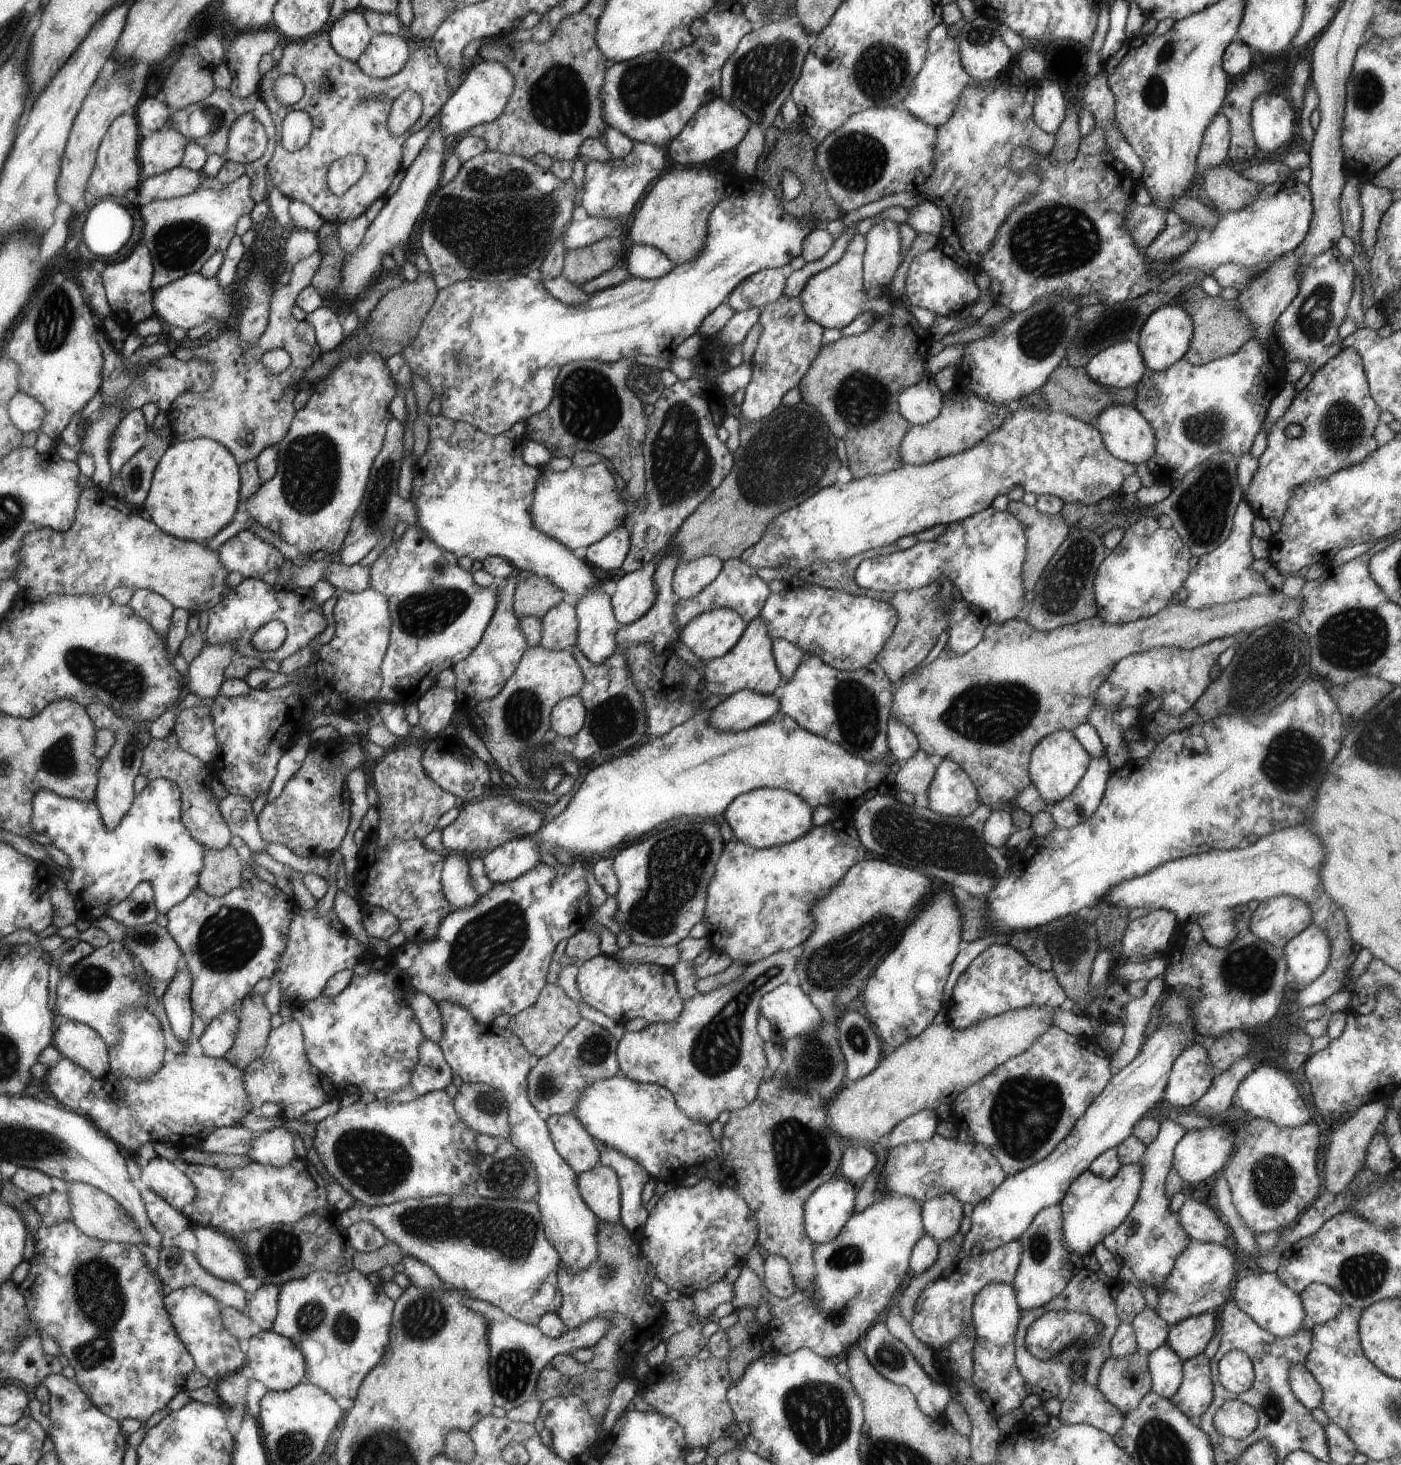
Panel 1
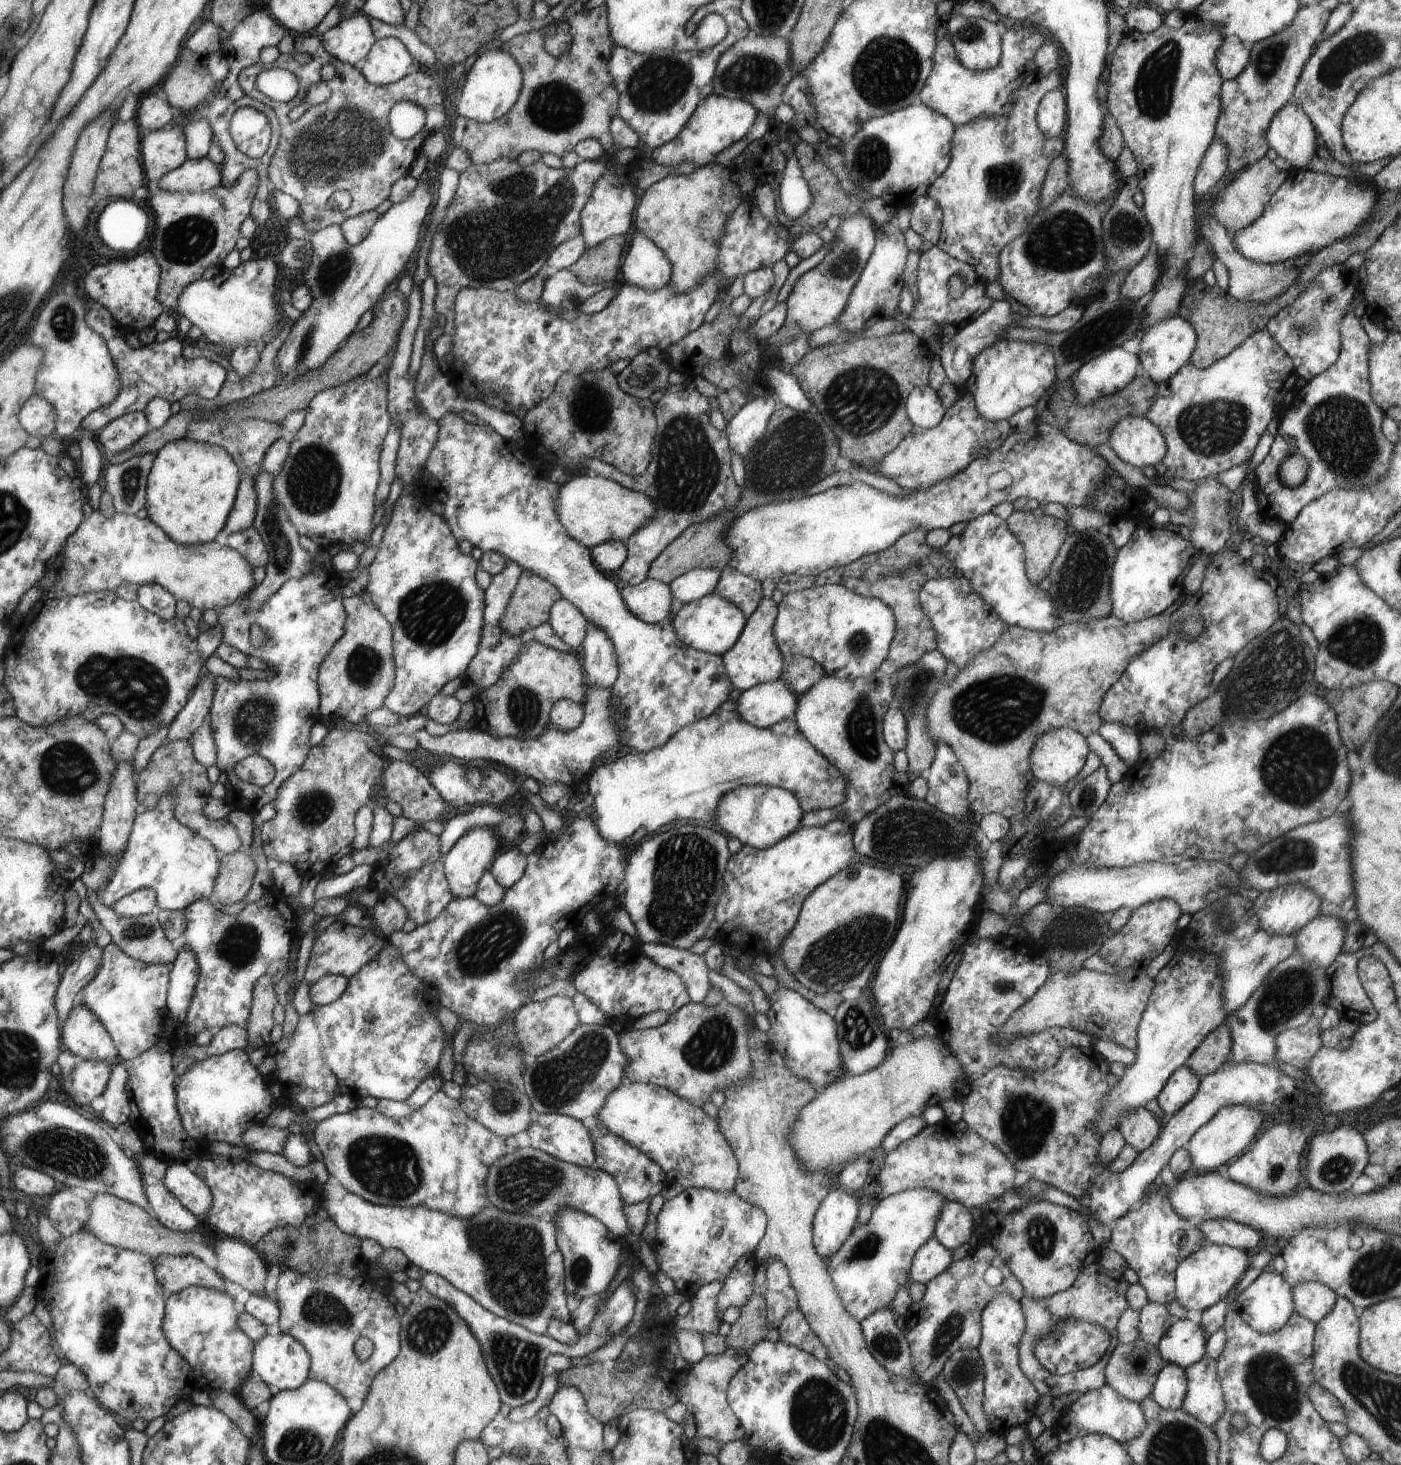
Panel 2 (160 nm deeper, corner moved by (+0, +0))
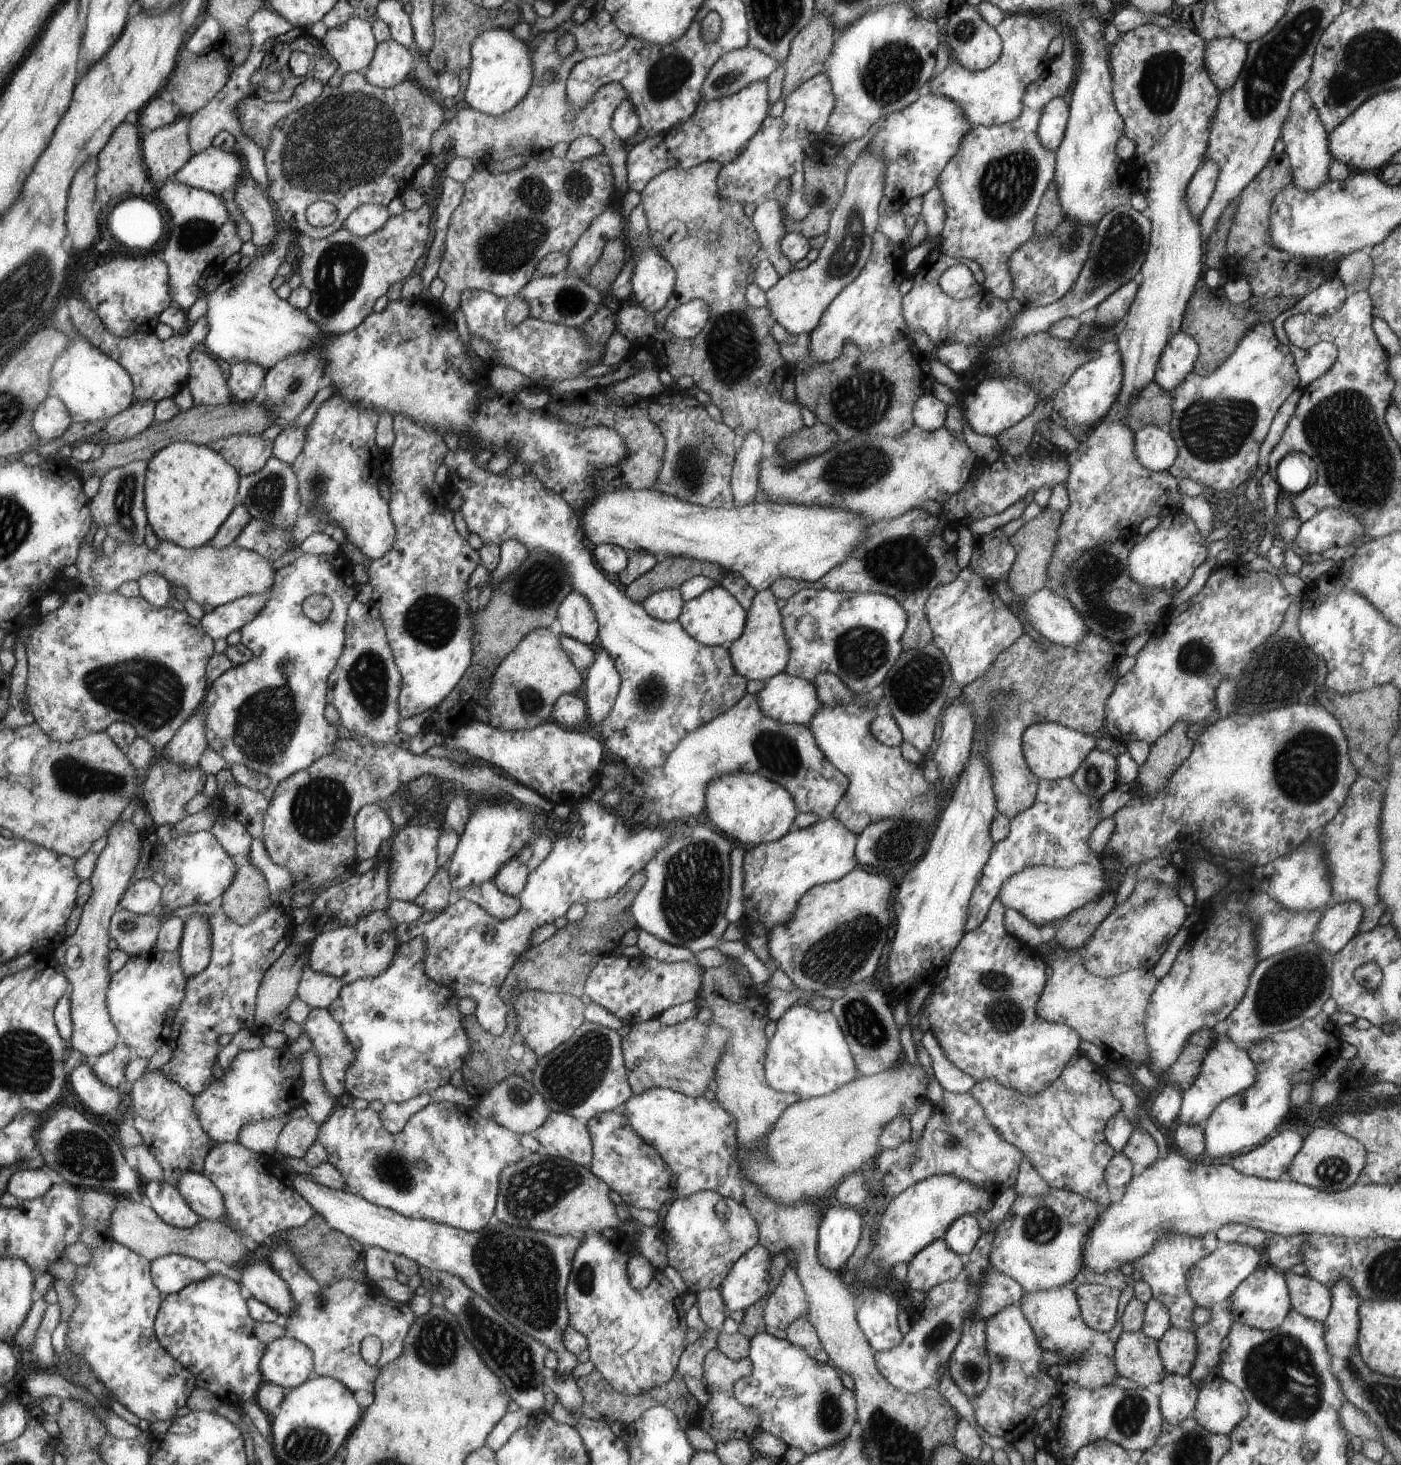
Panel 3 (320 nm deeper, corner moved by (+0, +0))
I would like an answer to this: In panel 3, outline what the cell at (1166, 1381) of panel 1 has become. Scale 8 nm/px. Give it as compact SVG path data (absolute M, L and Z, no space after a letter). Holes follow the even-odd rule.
M1166 1374L1162 1380L1162 1393L1159 1395L1163 1419L1174 1426L1182 1424L1194 1412L1197 1394L1197 1386L1189 1376Z

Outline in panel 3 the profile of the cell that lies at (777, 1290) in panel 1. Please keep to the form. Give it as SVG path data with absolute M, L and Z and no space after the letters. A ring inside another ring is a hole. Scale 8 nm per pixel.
M791 1264L785 1269L780 1283L767 1297L767 1301L763 1310L763 1319L766 1328L773 1333L775 1330L786 1330L795 1322L796 1319L806 1318L809 1314L808 1296L803 1288L803 1284L799 1279L796 1268Z

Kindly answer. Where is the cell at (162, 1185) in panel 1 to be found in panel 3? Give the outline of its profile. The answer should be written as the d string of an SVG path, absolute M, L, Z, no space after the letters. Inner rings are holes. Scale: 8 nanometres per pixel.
M188 1171L176 1185L189 1204L200 1216L212 1220L224 1220L226 1205L224 1195L204 1174Z

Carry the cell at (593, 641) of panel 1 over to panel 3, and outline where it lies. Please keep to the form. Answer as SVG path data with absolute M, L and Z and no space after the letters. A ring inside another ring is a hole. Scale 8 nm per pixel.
M596 646L595 661L587 672L587 680L584 683L592 728L600 728L611 714L621 684L622 677L615 667L615 661L604 649Z

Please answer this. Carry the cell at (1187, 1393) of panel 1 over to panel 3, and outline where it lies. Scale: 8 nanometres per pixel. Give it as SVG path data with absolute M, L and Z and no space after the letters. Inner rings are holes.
M1218 1368L1210 1370L1198 1384L1197 1403L1193 1412L1206 1431L1226 1435L1248 1416L1249 1404L1236 1385L1222 1379Z

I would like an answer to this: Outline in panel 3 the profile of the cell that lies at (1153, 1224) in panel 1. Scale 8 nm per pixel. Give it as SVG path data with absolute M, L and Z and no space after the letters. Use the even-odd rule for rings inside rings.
M1171 1231L1167 1235L1162 1235L1155 1242L1153 1249L1133 1264L1133 1268L1142 1273L1142 1280L1146 1281L1152 1289L1153 1298L1158 1299L1168 1310L1171 1326L1176 1330L1195 1334L1198 1327L1194 1322L1193 1312L1197 1304L1188 1292L1188 1270L1199 1260L1214 1252L1220 1244L1221 1242L1215 1232L1207 1232L1206 1235L1201 1237L1191 1237Z

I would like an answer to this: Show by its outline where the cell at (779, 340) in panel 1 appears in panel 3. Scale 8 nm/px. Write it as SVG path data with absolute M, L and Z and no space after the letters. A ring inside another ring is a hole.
M752 431L736 445L731 474L731 491L736 507L755 502L759 489L759 462L763 457L762 443L760 433Z

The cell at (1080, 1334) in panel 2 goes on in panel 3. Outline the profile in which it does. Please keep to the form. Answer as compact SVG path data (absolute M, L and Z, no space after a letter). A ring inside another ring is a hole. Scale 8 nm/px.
M1019 1305L1006 1307L986 1320L986 1348L989 1358L989 1379L978 1398L970 1399L974 1409L976 1424L991 1434L993 1437L1002 1437L1010 1446L1018 1442L1026 1432L1036 1426L1035 1416L1042 1406L1049 1404L1052 1397L1061 1393L1060 1384L1050 1376L1051 1366L1058 1363L1066 1363L1058 1352L1048 1352L1040 1347L1035 1332L1030 1326L1029 1320L1024 1316Z

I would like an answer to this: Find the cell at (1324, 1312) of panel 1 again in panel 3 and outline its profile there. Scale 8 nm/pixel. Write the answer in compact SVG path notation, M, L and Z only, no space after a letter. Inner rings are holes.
M1284 1274L1291 1308L1302 1316L1324 1322L1331 1311L1331 1290L1308 1275Z

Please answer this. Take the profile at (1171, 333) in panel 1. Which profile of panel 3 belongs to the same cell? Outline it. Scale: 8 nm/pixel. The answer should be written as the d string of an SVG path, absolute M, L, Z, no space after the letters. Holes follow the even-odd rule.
M1181 330L1174 333L1162 351L1154 382L1172 393L1193 372L1198 355L1198 343L1190 335Z

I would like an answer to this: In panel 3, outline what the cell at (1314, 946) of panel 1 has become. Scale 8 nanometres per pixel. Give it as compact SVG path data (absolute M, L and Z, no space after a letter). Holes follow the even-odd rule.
M1358 901L1332 903L1321 916L1314 941L1332 954L1340 952L1359 932L1362 917L1363 908Z

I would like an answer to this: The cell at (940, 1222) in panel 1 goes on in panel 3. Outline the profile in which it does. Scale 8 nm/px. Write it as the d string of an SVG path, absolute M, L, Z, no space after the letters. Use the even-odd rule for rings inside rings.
M964 1215L950 1225L943 1239L956 1254L970 1254L982 1235L976 1217Z

